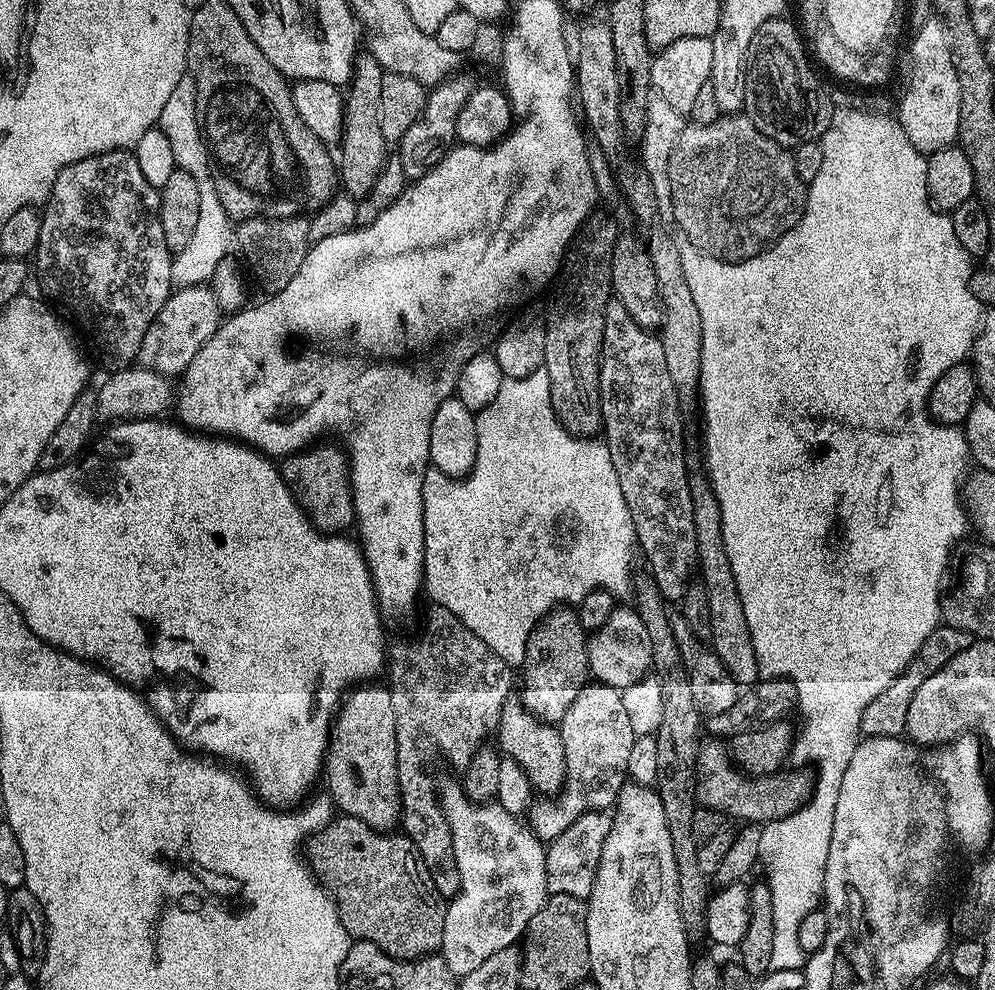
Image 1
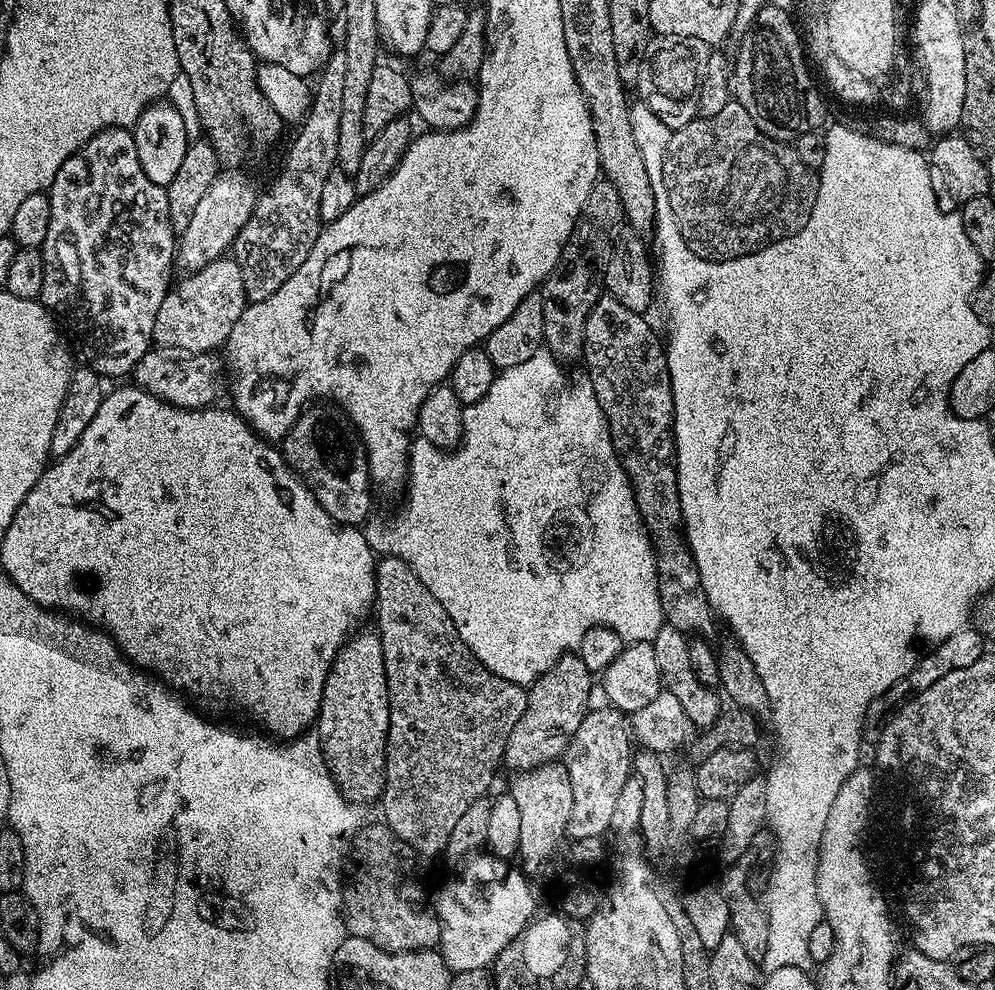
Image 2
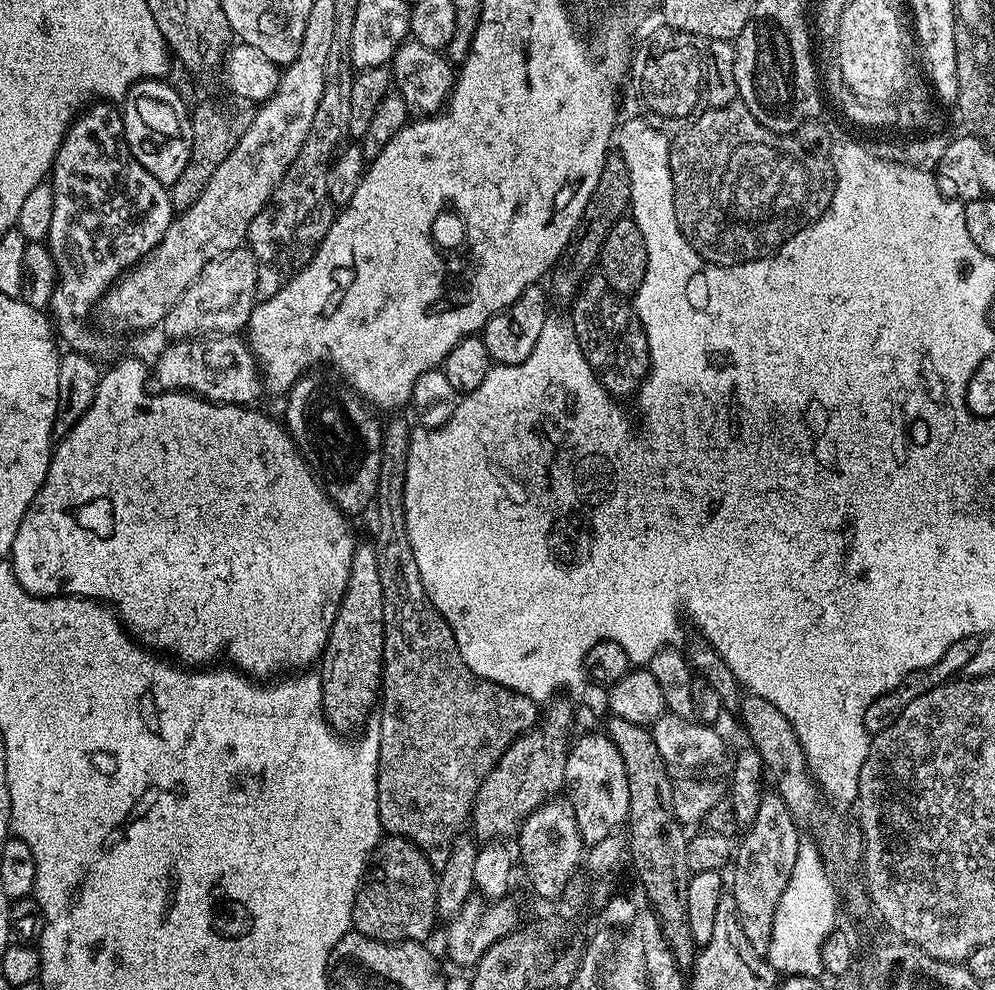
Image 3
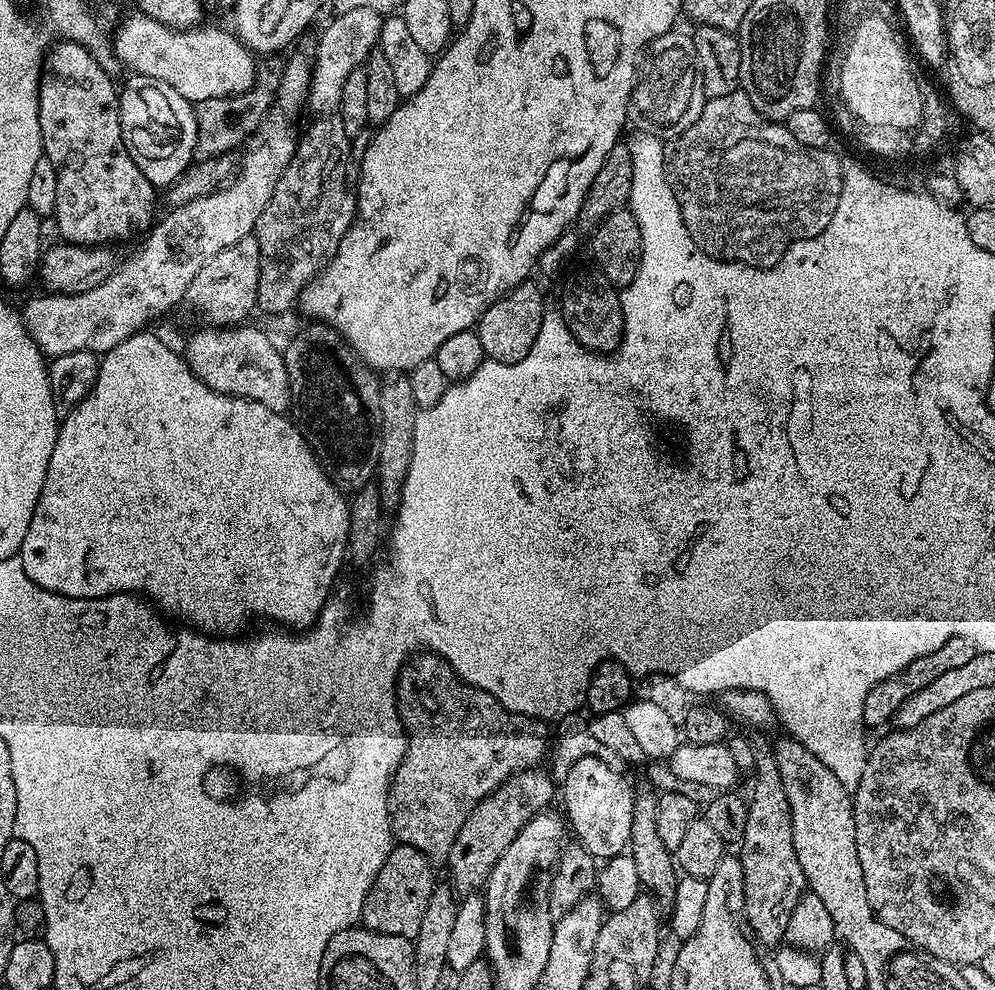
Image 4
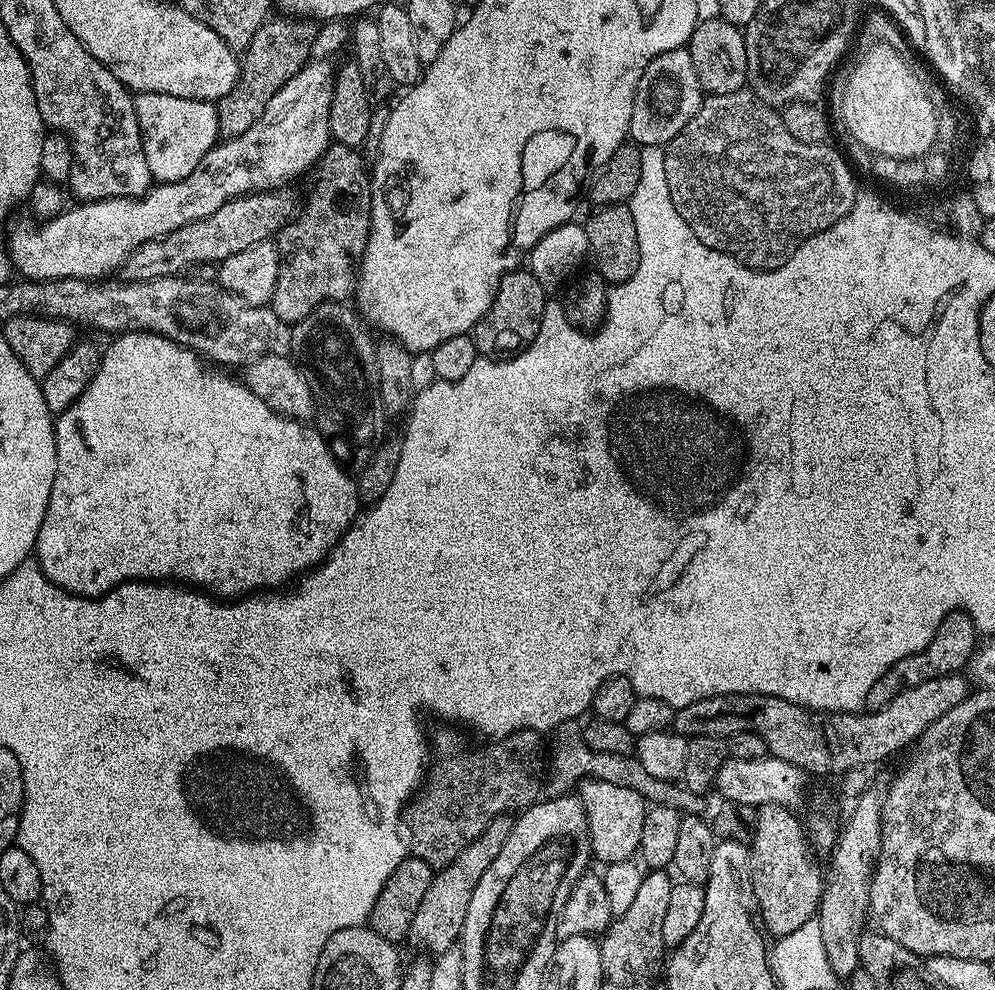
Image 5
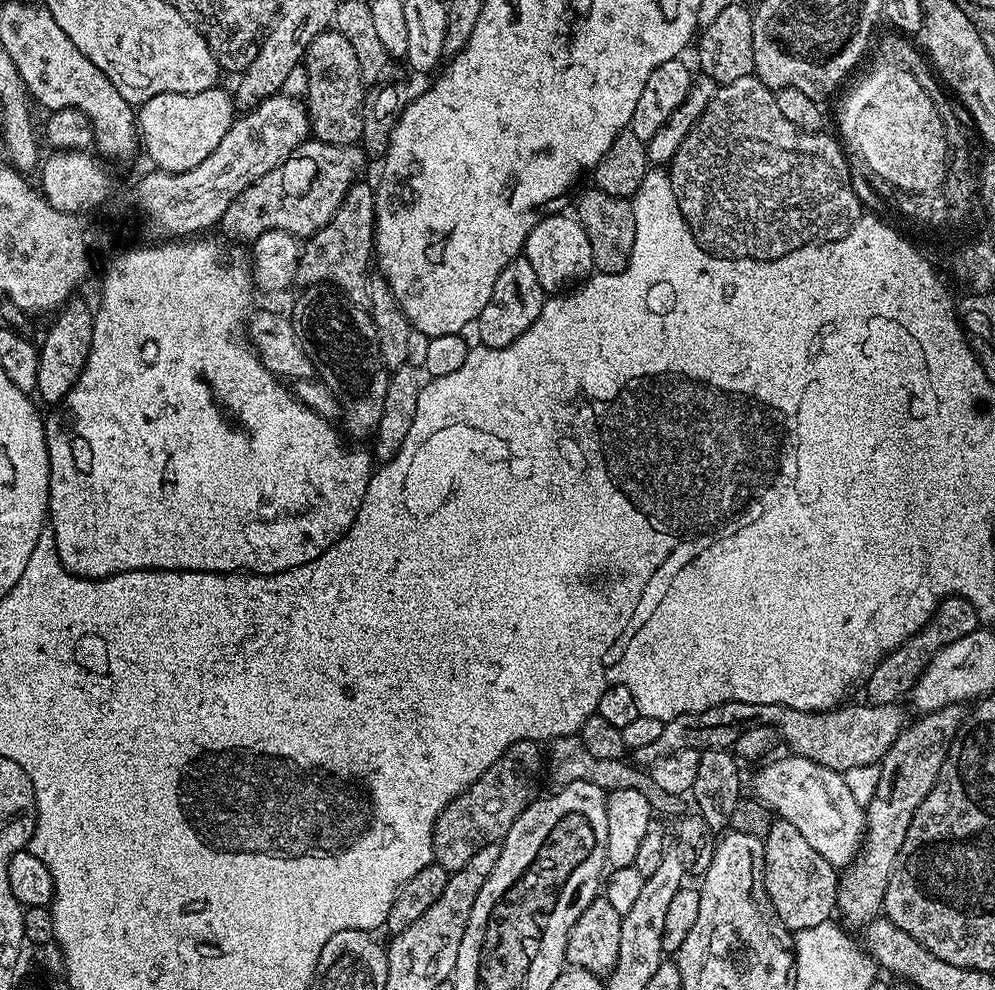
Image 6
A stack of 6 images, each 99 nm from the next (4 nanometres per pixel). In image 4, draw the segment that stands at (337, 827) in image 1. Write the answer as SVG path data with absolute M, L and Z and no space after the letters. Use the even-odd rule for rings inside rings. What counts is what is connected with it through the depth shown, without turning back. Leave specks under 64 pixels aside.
M397 843L386 858L386 862L382 862L382 870L378 870L366 894L359 923L378 934L401 936L415 941L418 926L422 926L422 914L426 914L426 906L430 902L430 894L434 887L432 872L434 865L418 850Z

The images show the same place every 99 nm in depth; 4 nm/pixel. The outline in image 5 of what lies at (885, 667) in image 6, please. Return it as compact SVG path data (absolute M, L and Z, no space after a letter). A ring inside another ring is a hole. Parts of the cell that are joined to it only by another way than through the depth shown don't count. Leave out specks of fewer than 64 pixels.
M964 612L950 613L948 619L940 625L936 636L921 652L915 652L894 662L894 666L890 666L886 670L886 674L882 674L878 678L878 682L874 682L874 686L870 686L864 699L864 708L870 712L877 712L879 708L886 706L886 702L898 698L898 694L902 694L902 690L922 686L922 682L930 682L939 676L951 676L959 673L967 667L968 660L977 647L978 633L972 625L972 619Z

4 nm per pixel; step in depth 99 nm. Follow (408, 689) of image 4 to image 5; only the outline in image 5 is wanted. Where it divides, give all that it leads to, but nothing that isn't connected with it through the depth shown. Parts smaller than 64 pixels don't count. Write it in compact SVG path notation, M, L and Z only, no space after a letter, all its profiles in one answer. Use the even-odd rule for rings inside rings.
M522 728L519 732L509 732L507 736L485 743L488 744L485 748L464 748L458 733L438 733L436 744L434 740L434 759L430 764L430 775L422 791L407 805L402 816L406 825L406 844L411 855L426 862L434 870L442 869L454 862L462 849L474 842L474 838L481 836L494 818L512 814L512 811L515 813L537 803L542 796L542 777L545 775L546 761L542 755L542 746L540 750L540 740L541 733L531 728Z

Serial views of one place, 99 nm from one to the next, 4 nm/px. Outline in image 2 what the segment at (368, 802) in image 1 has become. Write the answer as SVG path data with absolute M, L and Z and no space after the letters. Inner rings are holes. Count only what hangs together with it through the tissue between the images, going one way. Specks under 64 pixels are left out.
M359 632L349 635L332 661L332 670L324 679L320 715L314 728L320 731L322 755L340 793L353 802L376 802L384 790L384 751L390 722L388 687L379 632Z

